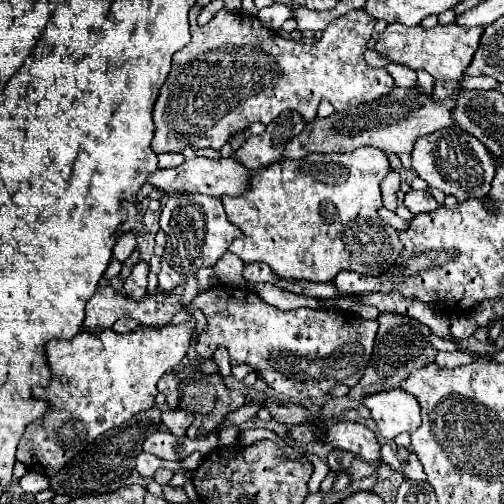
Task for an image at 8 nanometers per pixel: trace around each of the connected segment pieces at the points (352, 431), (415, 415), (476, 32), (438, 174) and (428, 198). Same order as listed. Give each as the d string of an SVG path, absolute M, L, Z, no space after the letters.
M354 422L332 424L328 428L324 444L330 448L350 450L352 454L364 458L366 462L380 462L380 444L376 440L376 434L362 424Z
M400 388L368 396L362 404L372 412L378 432L388 440L394 440L402 432L412 434L420 428L420 404L416 396Z
M396 22L396 24L388 24L386 30L380 34L376 42L376 50L380 50L392 62L406 64L412 70L422 68L428 74L432 74L436 80L460 80L466 66L472 62L472 56L478 50L482 32L484 32L482 28L460 28L458 24L448 24L448 26L438 24L426 30L420 24L408 28Z
M458 126L442 128L420 138L412 150L412 168L430 186L440 188L446 194L454 194L458 200L482 198L490 192L490 182L496 172L496 162L482 142Z
M410 188L404 196L404 206L412 212L412 214L420 214L420 212L432 212L436 210L438 202L432 198L432 194L428 190L414 190Z

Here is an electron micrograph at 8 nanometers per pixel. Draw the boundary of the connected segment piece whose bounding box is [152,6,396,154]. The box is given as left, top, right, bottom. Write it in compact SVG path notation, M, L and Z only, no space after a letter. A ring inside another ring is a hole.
M200 6L190 10L190 34L192 42L178 50L172 60L172 70L160 90L160 96L154 106L154 124L156 134L152 140L154 152L182 152L186 146L198 148L214 148L220 150L232 134L246 130L252 122L268 124L284 110L298 110L306 122L316 118L316 110L320 100L328 100L338 112L344 108L366 104L378 100L392 92L394 78L384 68L372 68L364 60L364 52L372 40L374 24L372 16L364 12L364 8L352 10L328 24L322 32L322 38L314 44L304 44L298 40L282 38L278 32L272 32L260 24L258 18L248 16L244 12L228 12L220 10L208 24L198 24Z

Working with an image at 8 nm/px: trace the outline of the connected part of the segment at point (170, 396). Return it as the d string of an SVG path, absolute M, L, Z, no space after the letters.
M168 372L164 378L160 378L158 390L166 394L166 402L176 410L178 408L178 400L176 400L176 396L178 396L178 378L172 372Z

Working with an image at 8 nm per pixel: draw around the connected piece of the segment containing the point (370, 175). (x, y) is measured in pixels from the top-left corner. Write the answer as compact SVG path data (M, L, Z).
M356 148L354 152L348 152L348 154L308 154L300 160L288 160L286 158L282 162L276 162L276 164L256 172L250 180L250 190L248 192L244 192L236 198L234 196L222 196L222 204L224 204L224 210L228 214L228 220L232 220L232 224L236 224L242 230L242 238L236 238L230 244L230 252L238 254L246 264L248 262L268 264L280 278L330 282L330 280L336 278L336 274L340 270L354 270L354 272L360 272L360 274L382 274L384 270L388 270L394 264L394 260L398 258L398 254L402 250L402 242L398 240L396 230L392 226L388 226L376 212L382 206L382 202L380 202L380 182L388 174L388 170L390 170L390 162L388 162L386 152L382 152L378 148Z

